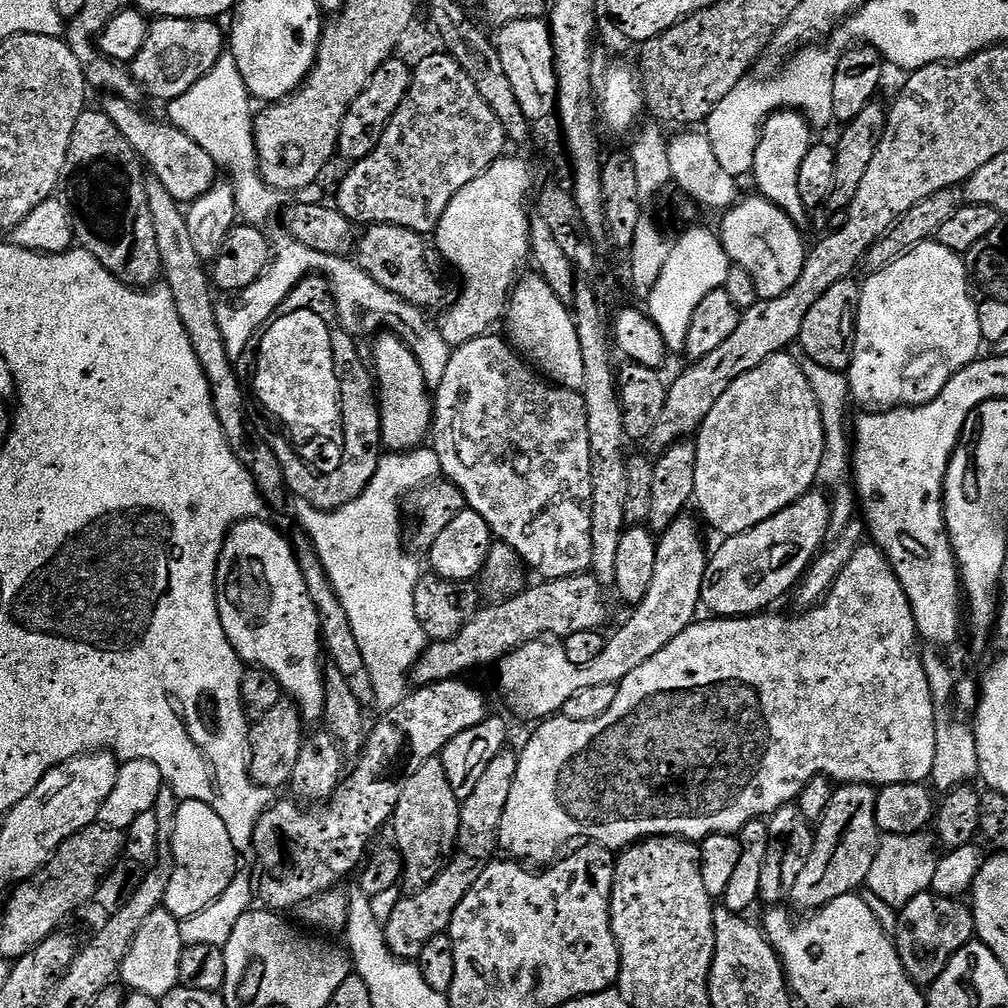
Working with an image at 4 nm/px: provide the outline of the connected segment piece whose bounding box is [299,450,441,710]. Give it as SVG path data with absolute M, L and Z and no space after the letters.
M392 450L381 455L378 470L374 478L370 478L366 490L346 506L325 510L305 502L299 505L300 524L308 531L307 539L315 548L317 558L326 565L330 582L342 602L342 610L346 610L346 618L350 620L377 695L375 707L381 710L398 706L398 702L408 695L412 667L419 662L426 647L424 631L422 626L418 626L418 614L414 614L414 590L422 569L416 565L417 557L406 547L405 537L404 540L400 537L400 512L402 516L406 497L441 475L436 451L420 451L424 450Z

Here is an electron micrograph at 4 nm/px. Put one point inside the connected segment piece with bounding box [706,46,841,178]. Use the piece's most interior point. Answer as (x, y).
(733, 128)

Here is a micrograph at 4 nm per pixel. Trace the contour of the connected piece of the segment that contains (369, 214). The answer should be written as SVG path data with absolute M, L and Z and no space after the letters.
M447 52L431 54L430 58L423 59L416 68L412 69L412 81L410 82L408 93L402 98L402 104L398 106L398 110L394 110L394 118L390 118L390 122L386 126L378 146L374 146L374 150L369 156L355 161L349 167L352 169L345 174L344 181L341 182L340 189L336 192L334 207L356 226L393 224L394 226L402 226L406 230L414 230L421 234L435 233L446 206L450 206L450 198L454 198L454 194L458 194L458 190L462 190L462 186L467 186L468 183L474 182L474 178L478 178L478 174L486 171L495 160L501 159L506 152L504 146L506 147L506 139L502 124L498 120L498 115L494 114L494 110L487 105L486 99L478 94L477 87L474 86L460 62L456 61L453 56L448 55Z

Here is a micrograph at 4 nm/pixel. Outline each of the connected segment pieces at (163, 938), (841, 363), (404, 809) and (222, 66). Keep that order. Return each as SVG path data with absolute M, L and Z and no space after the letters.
M163 906L142 922L118 973L125 989L140 992L144 998L153 996L158 1002L180 984L180 963L186 947L180 925L181 921Z
M849 278L842 282L834 282L802 321L802 330L798 341L799 351L809 356L818 366L826 366L826 370L847 373L856 341L856 315L860 305L860 284Z
M440 759L427 760L414 770L409 780L404 782L404 799L398 802L390 821L390 829L396 835L394 847L400 851L400 857L404 860L405 885L415 890L425 888L430 882L434 882L436 875L448 864L456 847L456 831L460 828L460 806L462 801L456 797L454 790L450 790L450 782L446 778L446 770Z
M225 54L210 74L194 82L186 94L167 105L167 119L190 138L201 141L206 154L214 158L217 169L224 171L225 168L232 175L230 183L236 191L237 213L253 226L264 226L275 214L282 196L260 176L260 165L256 162L254 108L248 103L248 87L238 70L238 62L231 54Z

